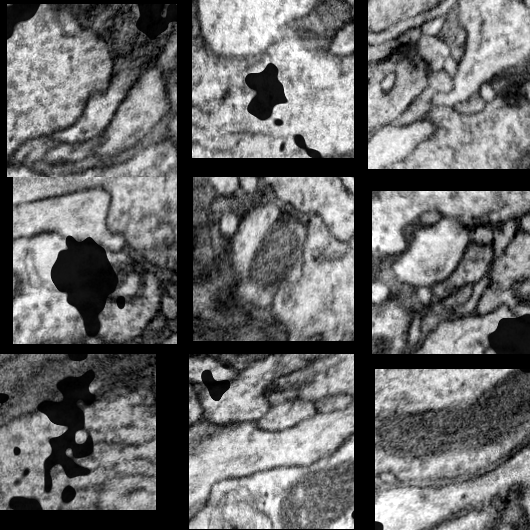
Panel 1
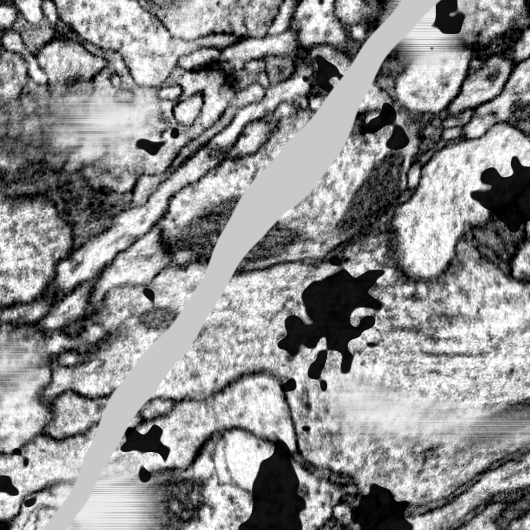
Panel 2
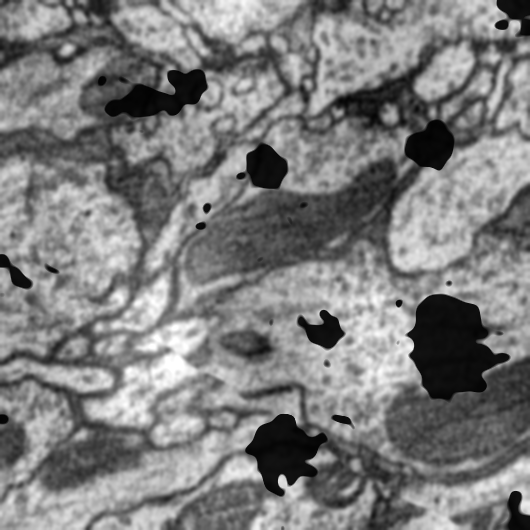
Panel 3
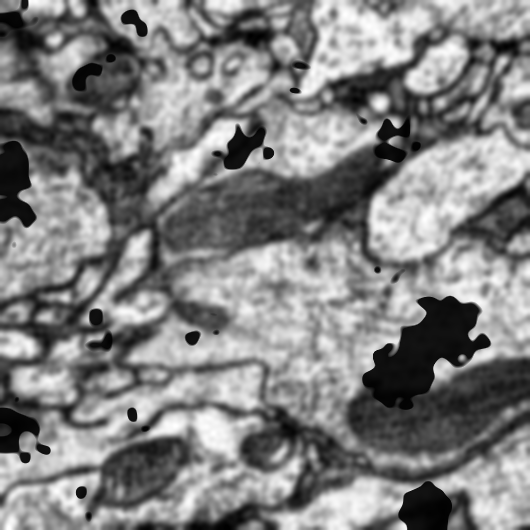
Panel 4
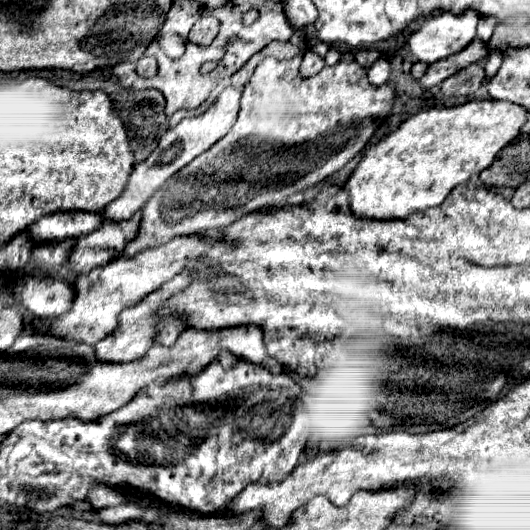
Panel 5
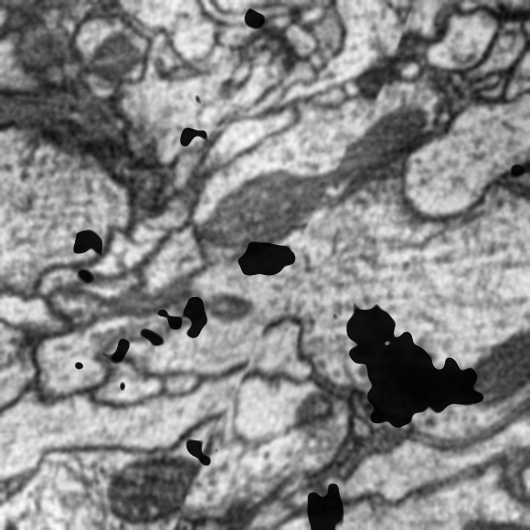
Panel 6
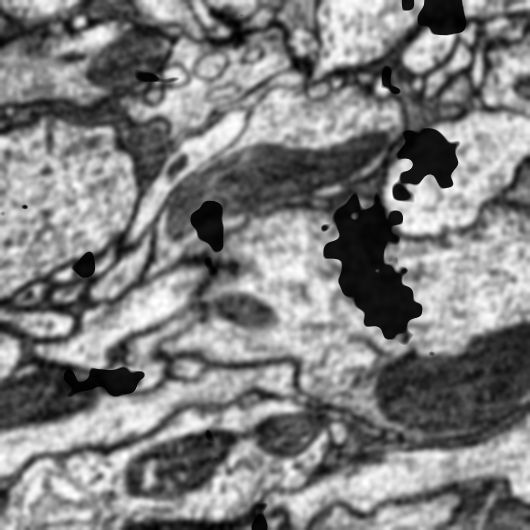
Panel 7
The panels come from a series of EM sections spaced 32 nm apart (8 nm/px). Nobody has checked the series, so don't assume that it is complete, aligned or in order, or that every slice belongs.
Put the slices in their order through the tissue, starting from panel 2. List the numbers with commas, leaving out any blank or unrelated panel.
2, 6, 1, 4, 3, 7, 5

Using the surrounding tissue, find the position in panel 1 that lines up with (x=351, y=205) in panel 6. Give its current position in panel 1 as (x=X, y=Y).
(x=103, y=408)

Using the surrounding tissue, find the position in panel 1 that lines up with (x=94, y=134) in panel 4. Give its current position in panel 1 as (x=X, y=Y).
(x=274, y=318)

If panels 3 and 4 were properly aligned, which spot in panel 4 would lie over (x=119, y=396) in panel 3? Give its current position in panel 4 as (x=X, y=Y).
(x=50, y=368)

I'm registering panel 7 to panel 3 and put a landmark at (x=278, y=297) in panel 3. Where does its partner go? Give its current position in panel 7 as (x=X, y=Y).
(x=263, y=247)

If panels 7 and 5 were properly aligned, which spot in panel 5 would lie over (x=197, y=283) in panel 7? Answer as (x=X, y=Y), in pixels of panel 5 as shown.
(x=183, y=260)

